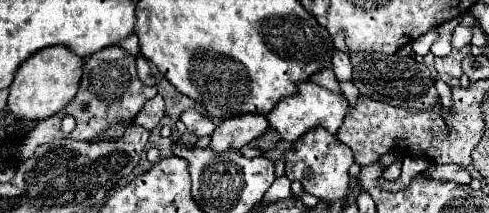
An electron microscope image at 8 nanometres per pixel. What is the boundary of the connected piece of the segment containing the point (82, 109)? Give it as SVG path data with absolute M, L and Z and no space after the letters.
M113 45L105 51L97 51L85 59L81 85L77 95L69 103L69 115L77 119L77 127L69 135L71 139L97 139L109 127L129 125L135 115L145 107L149 99L157 95L157 87L145 87L137 79L135 57L129 55L123 47Z

